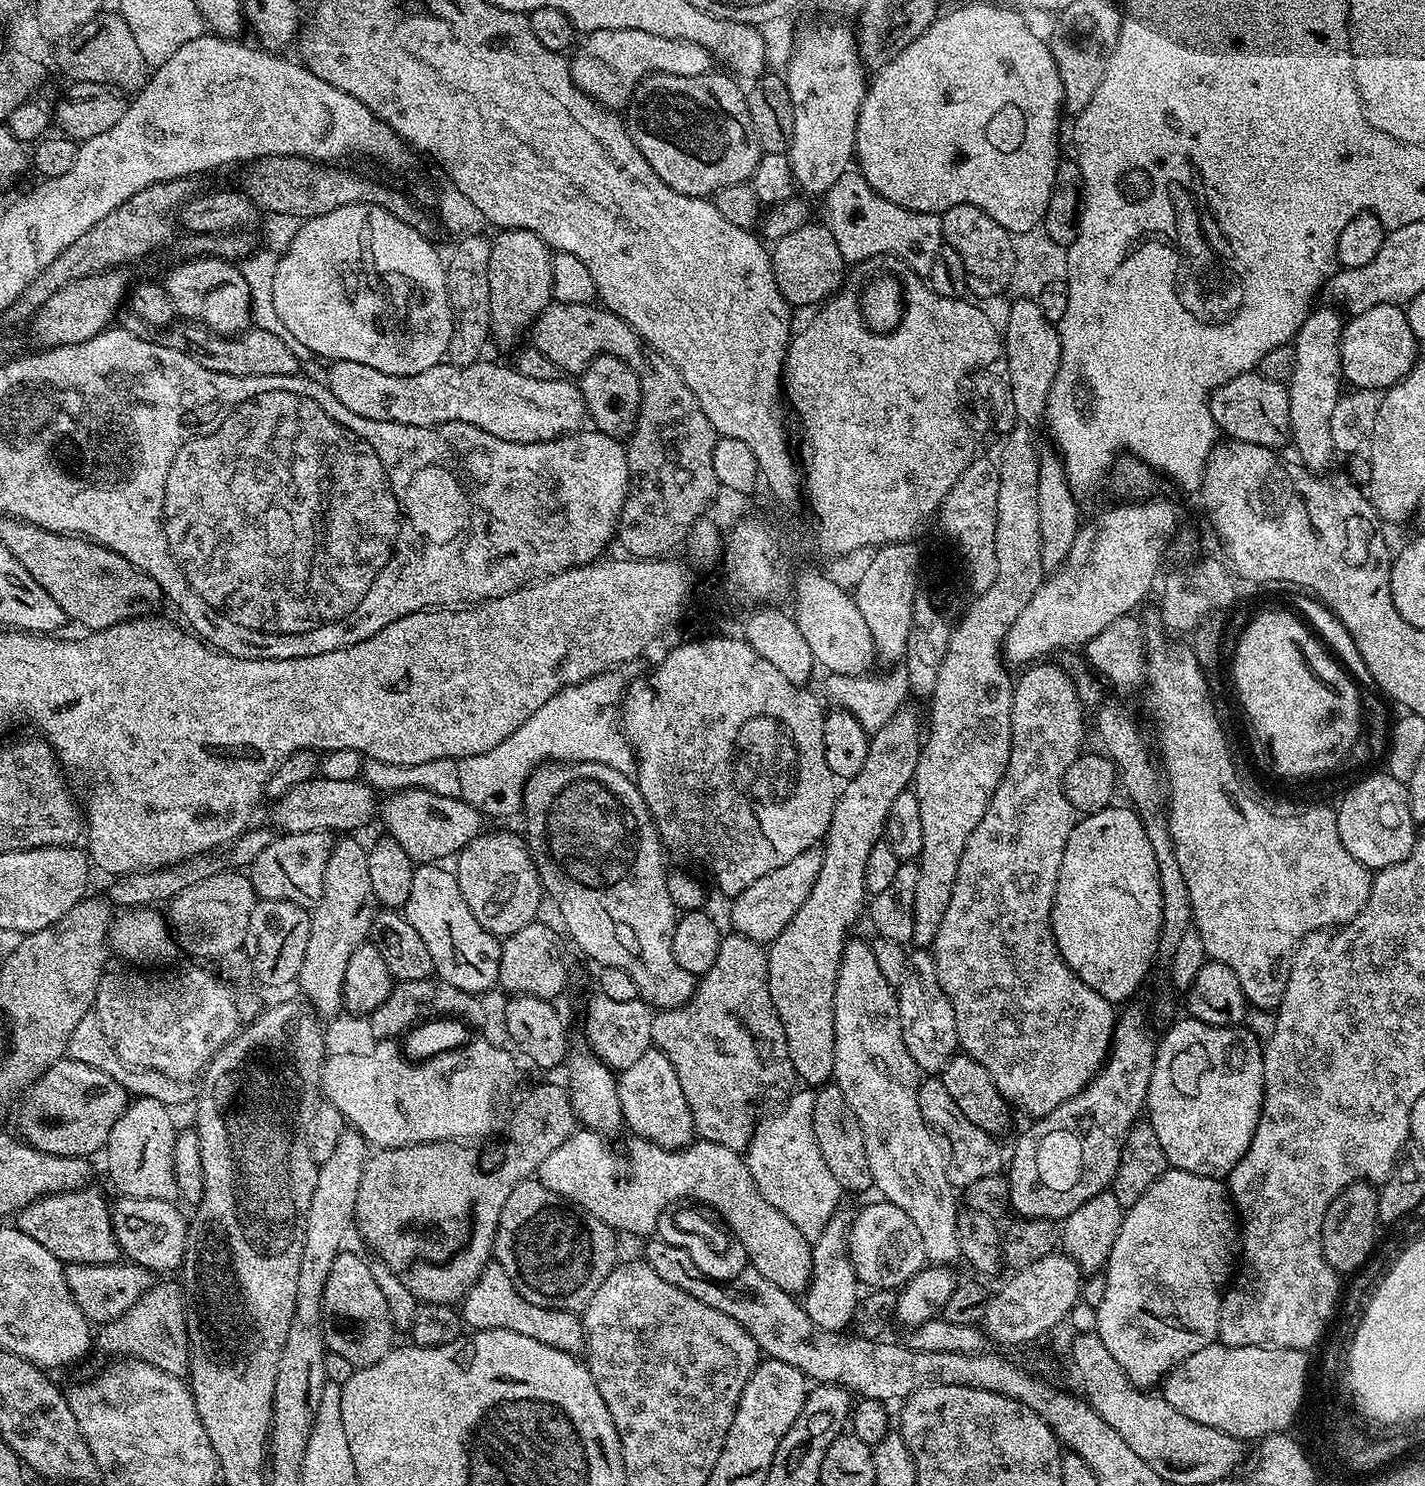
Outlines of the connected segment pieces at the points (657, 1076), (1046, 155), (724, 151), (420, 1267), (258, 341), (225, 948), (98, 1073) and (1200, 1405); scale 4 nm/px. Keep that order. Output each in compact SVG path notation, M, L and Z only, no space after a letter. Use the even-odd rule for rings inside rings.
M654 1046L648 1048L642 1058L619 1073L616 1089L627 1131L630 1130L632 1136L640 1136L665 1149L686 1148L693 1143L696 1136L694 1118L690 1114L686 1094L682 1094L678 1074L674 1074L674 1066L670 1066L670 1058L666 1058L666 1054Z
M976 4L973 8L956 8L953 12L937 15L936 20L894 58L886 67L879 69L871 77L868 85L868 93L864 95L864 101L858 114L856 123L856 150L854 153L858 171L864 176L869 186L882 198L905 207L906 210L932 212L943 214L959 204L978 206L998 226L1002 226L1008 232L1032 231L1041 227L1044 223L1046 206L1050 206L1050 190L1054 186L1054 174L1060 165L1062 153L1060 153L1060 116L1064 106L1062 94L1062 78L1058 78L1058 66L1052 57L1052 51L1048 49L1045 37L1039 36L1026 21L1021 13L1009 10L1007 7L995 8L992 4Z
M654 72L641 80L626 108L628 132L639 152L649 162L654 174L683 196L712 198L726 186L749 183L762 155L750 122L745 89L740 89L731 75L712 75L679 76Z
M560 1084L538 1085L517 1106L508 1137L505 1140L493 1139L488 1142L493 1144L486 1145L481 1152L468 1142L439 1140L429 1144L407 1144L401 1148L381 1148L369 1155L360 1183L354 1228L376 1251L373 1252L375 1259L386 1262L386 1266L402 1278L406 1290L410 1290L417 1301L451 1305L463 1301L482 1270L493 1259L498 1218L502 1206L506 1206L506 1198L510 1198L510 1190L535 1177L551 1151L562 1146L562 1142L578 1130L569 1089Z
M128 314L122 320L122 327L138 338L155 340L179 352L193 356L206 370L231 376L295 376L301 371L302 361L291 352L290 346L275 334L258 327L249 327L238 336L219 336L199 322L173 322L161 327L159 331L142 317ZM156 332L160 332L156 334Z
M225 870L179 892L170 901L170 924L174 936L194 956L228 956L240 952L246 930L250 926L250 910L254 910L257 894L251 879L243 871Z
M65 1058L38 1078L26 1099L20 1128L27 1143L46 1154L88 1158L91 1152L107 1145L110 1130L130 1103L130 1093L110 1074L102 1074L102 1070L86 1066L86 1062Z
M1222 1343L1211 1344L1198 1354L1190 1354L1177 1368L1172 1369L1162 1381L1162 1395L1178 1414L1202 1422L1202 1426L1214 1426L1226 1434L1247 1441L1248 1436L1263 1438L1273 1434L1284 1434L1296 1420L1304 1404L1304 1375L1308 1372L1307 1351L1299 1348L1270 1348L1258 1344L1231 1348Z

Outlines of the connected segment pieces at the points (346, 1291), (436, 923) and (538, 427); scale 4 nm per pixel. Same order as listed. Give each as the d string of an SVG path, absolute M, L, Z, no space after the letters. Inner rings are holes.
M341 1251L340 1255L334 1258L334 1266L330 1266L330 1274L326 1278L323 1307L324 1342L327 1351L342 1354L342 1357L355 1366L363 1366L378 1362L387 1352L392 1351L394 1329L390 1310L386 1310L386 1297L382 1295L382 1289L374 1283L374 1274L370 1274L368 1260L348 1251Z
M424 862L419 865L414 874L414 882L410 885L410 898L403 906L402 915L404 919L410 922L410 926L414 926L414 930L418 930L418 935L422 937L422 942L426 942L426 950L430 950L430 958L432 959L432 966L435 975L441 980L450 982L450 986L458 986L458 990L466 990L467 992L475 992L477 994L485 994L493 987L497 987L500 979L500 946L501 941L494 935L490 934L490 930L486 930L482 926L482 922L478 922L478 918L474 918L474 914L470 914L470 906L466 906L466 898L462 898L462 890L458 890L458 882L456 881L455 871L449 870L448 872L436 862Z
M481 358L475 364L453 364L441 362L430 366L430 370L422 370L422 374L395 376L382 374L382 370L374 370L374 366L362 366L362 362L334 360L327 365L326 383L330 394L346 406L346 410L354 414L362 414L362 418L374 418L374 422L398 422L406 426L434 427L446 422L466 422L470 426L478 426L494 438L502 438L506 442L542 442L555 440L557 436L566 436L579 432L585 427L588 408L580 393L579 383L568 378L542 382L539 378L526 378L515 366L508 368L504 364L491 364L487 358Z

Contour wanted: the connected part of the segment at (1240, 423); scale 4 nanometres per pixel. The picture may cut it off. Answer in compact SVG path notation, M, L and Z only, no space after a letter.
M1259 371L1243 372L1217 386L1208 397L1212 421L1229 440L1260 444L1280 450L1290 440L1290 402L1283 384L1260 375Z

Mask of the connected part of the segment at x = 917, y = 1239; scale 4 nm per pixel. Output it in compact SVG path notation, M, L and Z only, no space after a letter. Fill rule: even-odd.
M887 1202L880 1204L868 1204L860 1213L856 1220L851 1221L848 1230L848 1257L852 1260L852 1265L856 1271L857 1281L861 1285L872 1290L896 1290L908 1283L921 1268L925 1267L926 1257L922 1246L922 1234L918 1234L918 1226L910 1222L910 1217L898 1206Z

